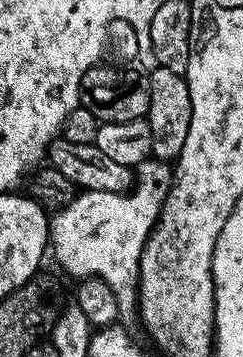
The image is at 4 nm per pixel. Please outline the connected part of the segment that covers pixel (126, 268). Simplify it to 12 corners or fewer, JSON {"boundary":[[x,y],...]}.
{"boundary":[[147,159],[129,192],[82,191],[49,222],[77,280],[138,317],[140,254],[172,167]]}

